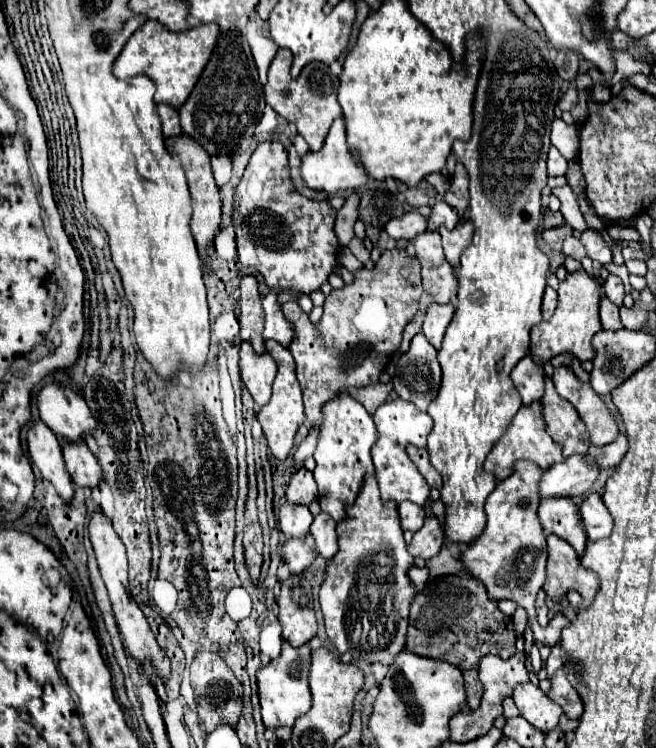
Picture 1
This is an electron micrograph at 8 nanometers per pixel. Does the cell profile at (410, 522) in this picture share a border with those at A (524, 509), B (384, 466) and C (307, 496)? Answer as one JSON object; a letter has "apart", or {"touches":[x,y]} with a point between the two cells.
{"A":"apart","B":{"touches":[411,502]},"C":"apart"}

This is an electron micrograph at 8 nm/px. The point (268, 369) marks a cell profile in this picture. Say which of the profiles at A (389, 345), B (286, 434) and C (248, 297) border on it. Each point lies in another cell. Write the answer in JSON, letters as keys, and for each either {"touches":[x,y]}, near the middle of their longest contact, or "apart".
{"A":"apart","B":{"touches":[273,379]},"C":{"touches":[252,347]}}

